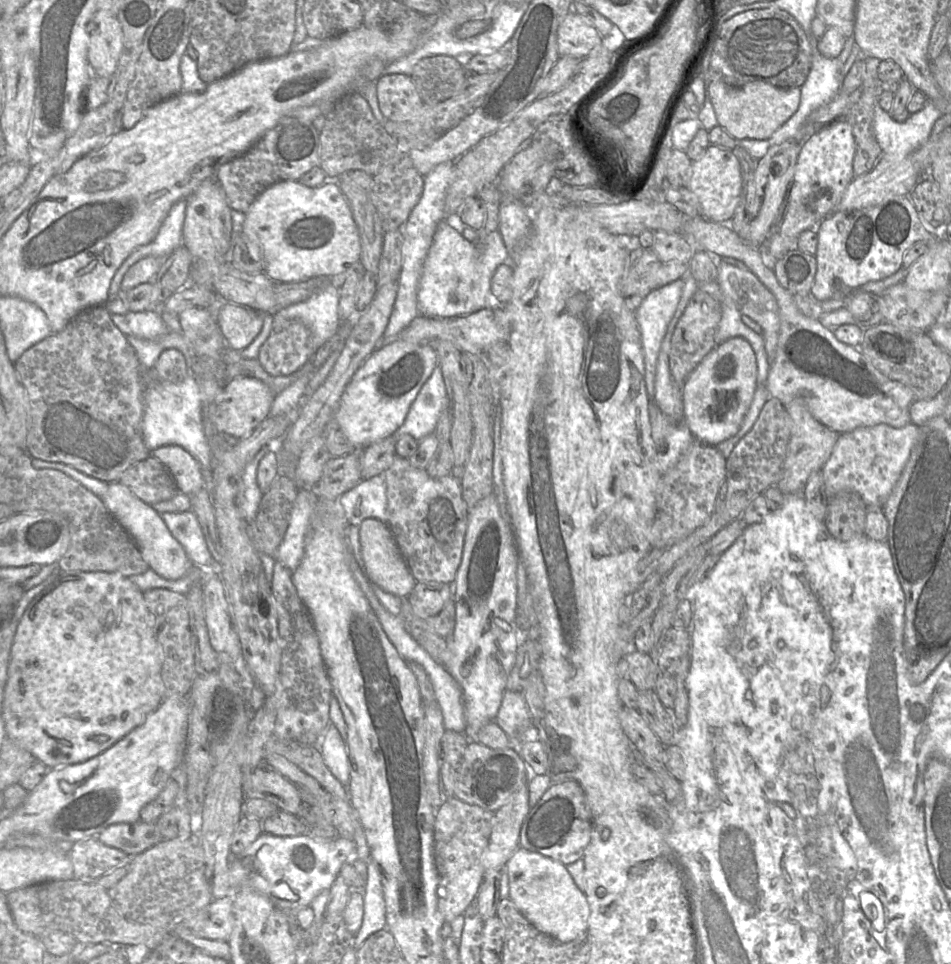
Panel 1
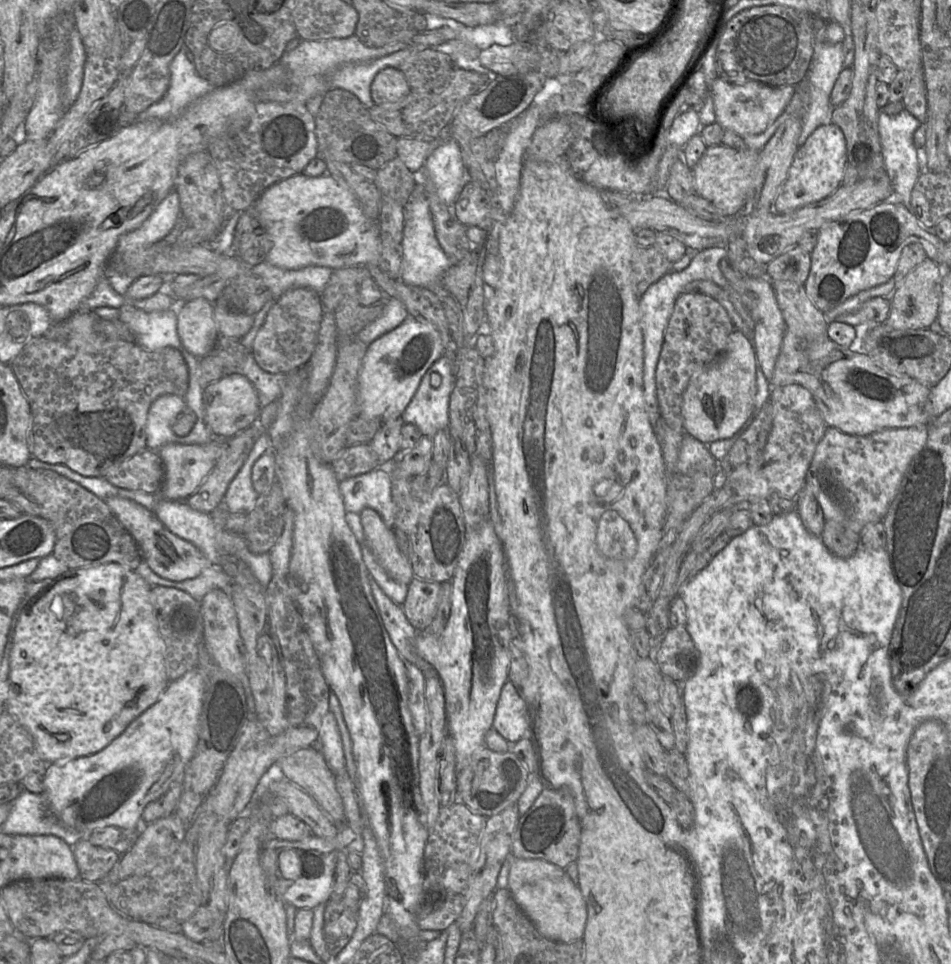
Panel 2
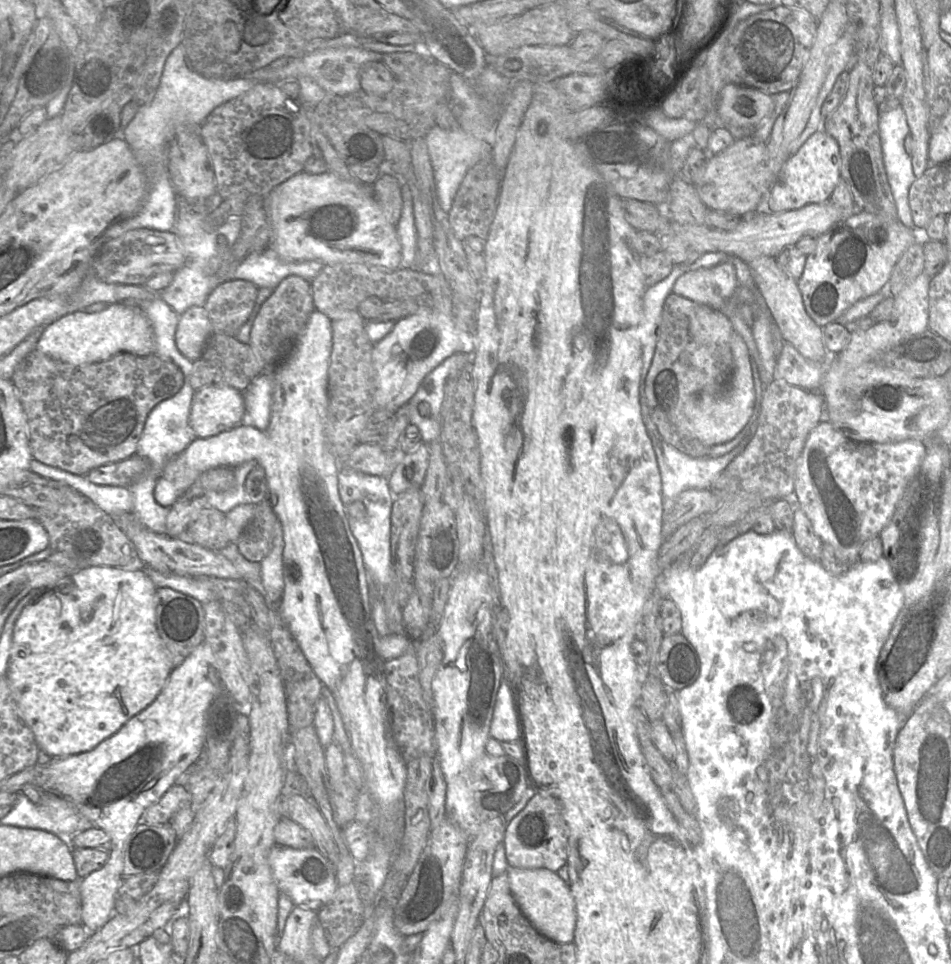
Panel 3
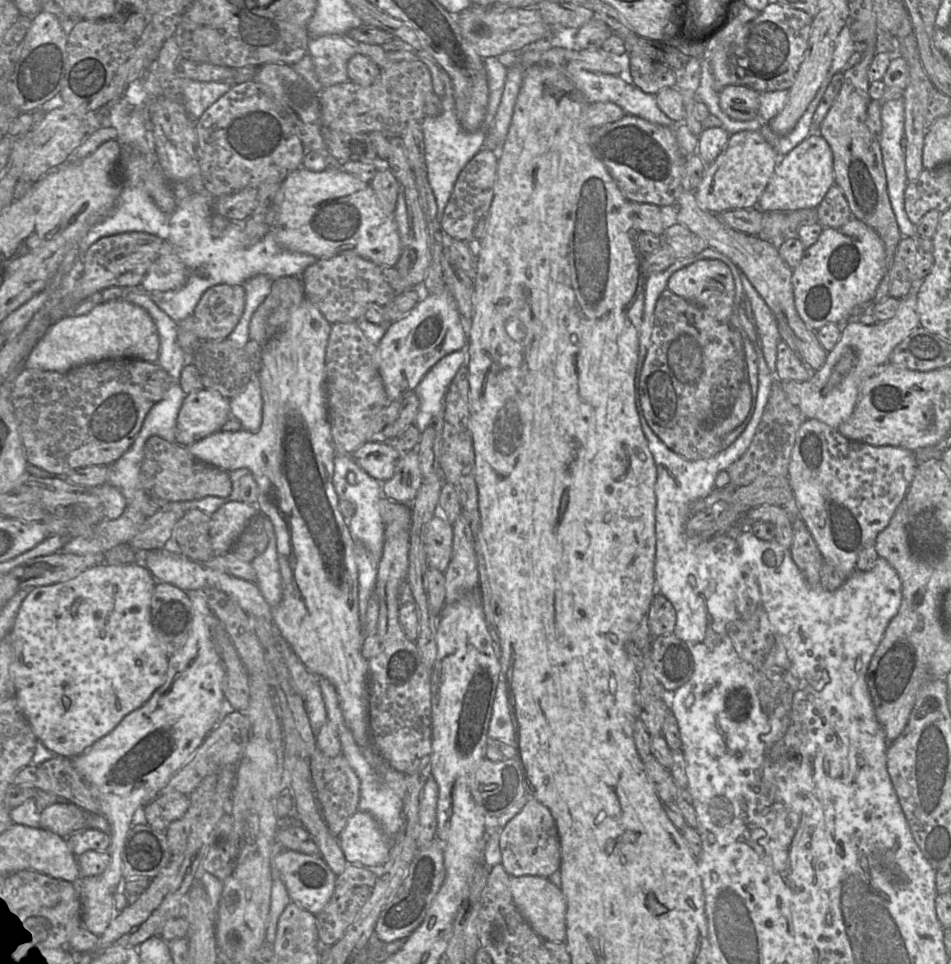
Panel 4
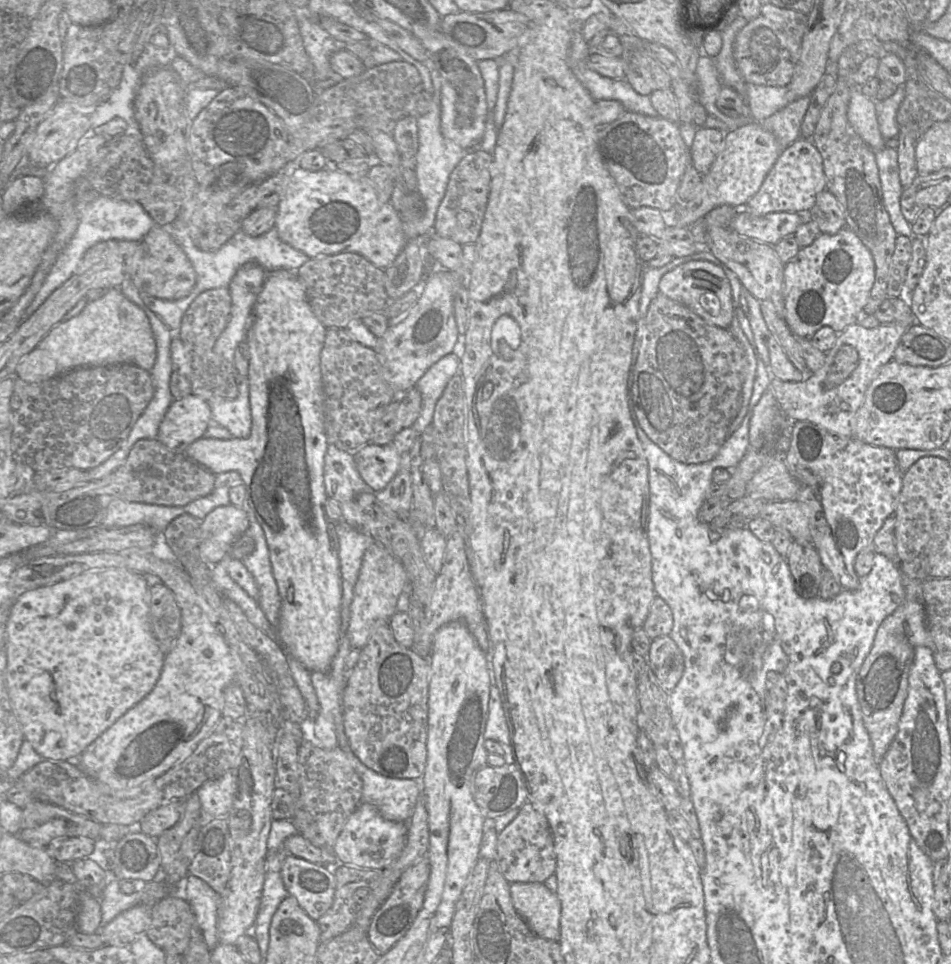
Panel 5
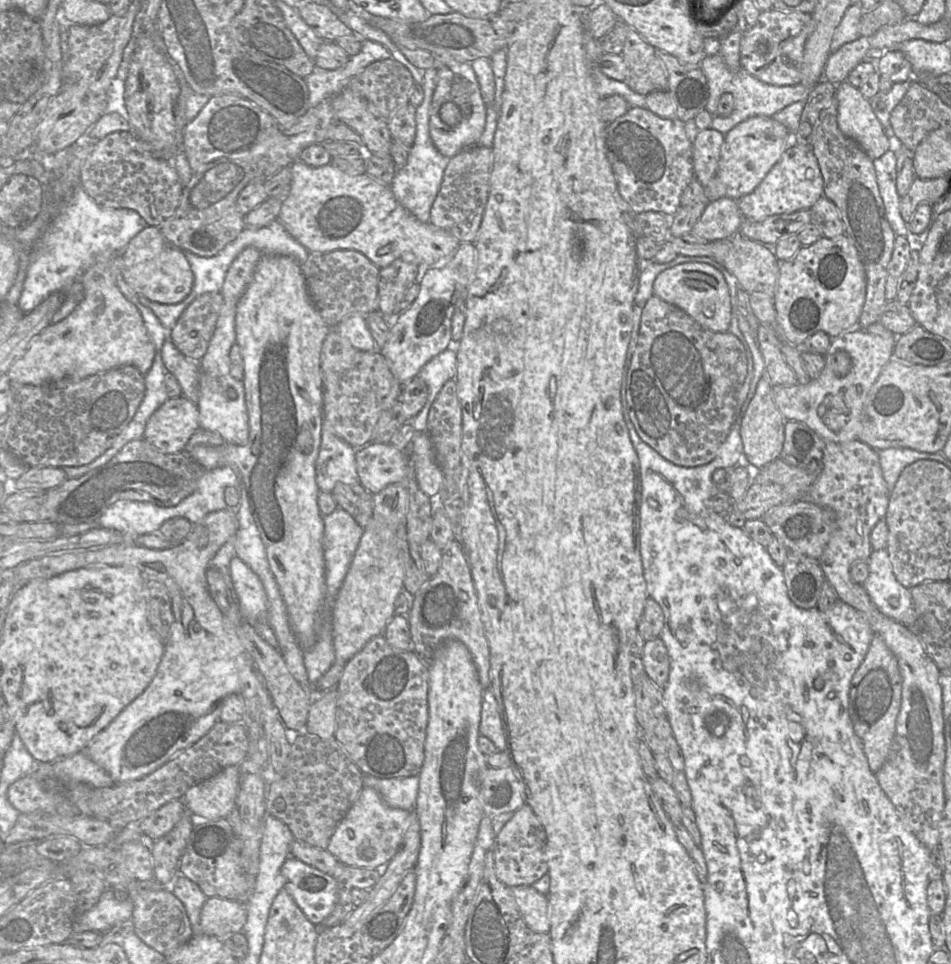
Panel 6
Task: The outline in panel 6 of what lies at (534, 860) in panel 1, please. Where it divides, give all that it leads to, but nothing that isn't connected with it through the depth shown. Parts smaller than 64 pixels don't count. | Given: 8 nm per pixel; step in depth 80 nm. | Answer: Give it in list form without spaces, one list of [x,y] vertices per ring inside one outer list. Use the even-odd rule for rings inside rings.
[[[532,886],[512,888],[519,910],[527,926],[534,932],[549,934],[548,898]]]

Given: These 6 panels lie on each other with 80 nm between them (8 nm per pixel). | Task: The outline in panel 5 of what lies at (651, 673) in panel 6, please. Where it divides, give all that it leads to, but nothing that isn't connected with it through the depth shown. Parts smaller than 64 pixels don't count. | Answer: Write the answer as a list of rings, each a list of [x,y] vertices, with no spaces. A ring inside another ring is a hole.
[[[670,635],[652,640],[647,661],[659,686],[670,693],[685,670],[684,656]]]

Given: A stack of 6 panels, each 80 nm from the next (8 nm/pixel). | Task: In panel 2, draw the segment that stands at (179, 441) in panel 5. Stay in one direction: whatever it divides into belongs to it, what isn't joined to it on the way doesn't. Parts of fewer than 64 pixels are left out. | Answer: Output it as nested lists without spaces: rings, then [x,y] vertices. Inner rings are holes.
[[[243,375],[225,376],[206,385],[203,390],[204,420],[216,438],[231,439],[254,425],[259,418],[261,406],[252,383]]]

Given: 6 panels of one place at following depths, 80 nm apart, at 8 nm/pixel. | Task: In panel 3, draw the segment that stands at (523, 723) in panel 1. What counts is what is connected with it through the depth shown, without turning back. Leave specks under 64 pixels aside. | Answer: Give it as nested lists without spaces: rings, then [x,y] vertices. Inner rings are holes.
[[[502,680],[498,690],[489,736],[499,742],[520,741],[520,722],[511,686]]]

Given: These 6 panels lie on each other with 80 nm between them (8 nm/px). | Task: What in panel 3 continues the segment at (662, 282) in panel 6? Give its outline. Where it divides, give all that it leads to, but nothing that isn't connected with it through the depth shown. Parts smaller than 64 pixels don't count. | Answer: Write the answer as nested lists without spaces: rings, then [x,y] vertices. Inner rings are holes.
[[[731,261],[688,271],[677,278],[672,291],[714,310],[722,311],[738,285]]]

